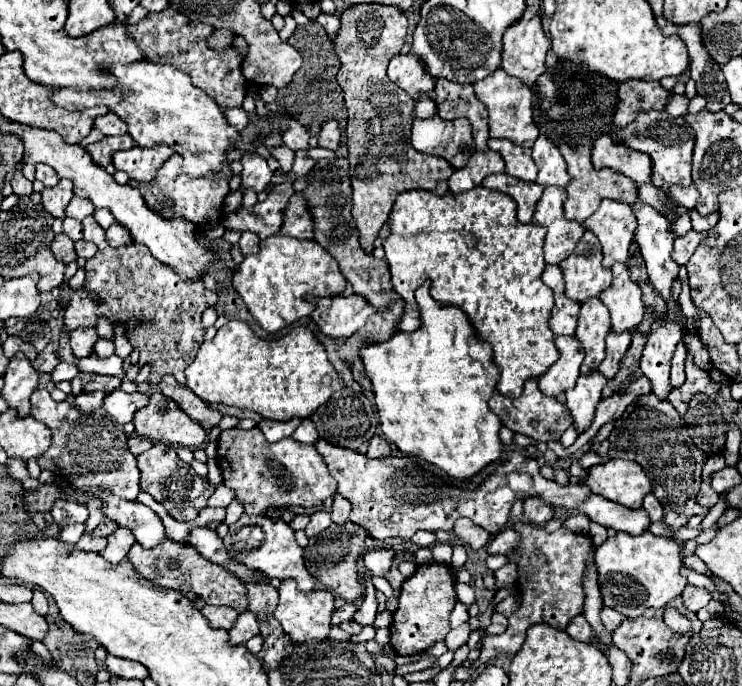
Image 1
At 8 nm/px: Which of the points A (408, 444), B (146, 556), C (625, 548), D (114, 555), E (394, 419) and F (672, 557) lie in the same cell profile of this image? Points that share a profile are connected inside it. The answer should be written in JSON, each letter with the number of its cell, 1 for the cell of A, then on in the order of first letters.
{"A":1,"B":2,"C":3,"D":4,"E":1,"F":3}

